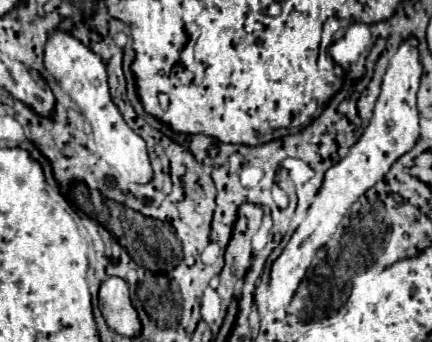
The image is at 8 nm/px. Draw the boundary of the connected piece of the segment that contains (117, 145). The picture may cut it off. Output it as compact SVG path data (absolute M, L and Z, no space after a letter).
M56 31L54 35L48 37L48 45L44 51L44 65L52 73L60 89L68 93L70 99L76 103L84 119L90 119L88 123L92 127L92 135L94 135L92 139L96 143L96 151L100 153L100 157L106 159L110 165L114 163L114 169L128 181L148 183L152 179L152 167L148 161L146 141L126 125L118 107L112 103L108 93L106 67L102 59L94 51L90 51L86 45L82 45L78 39L74 39L70 33Z

